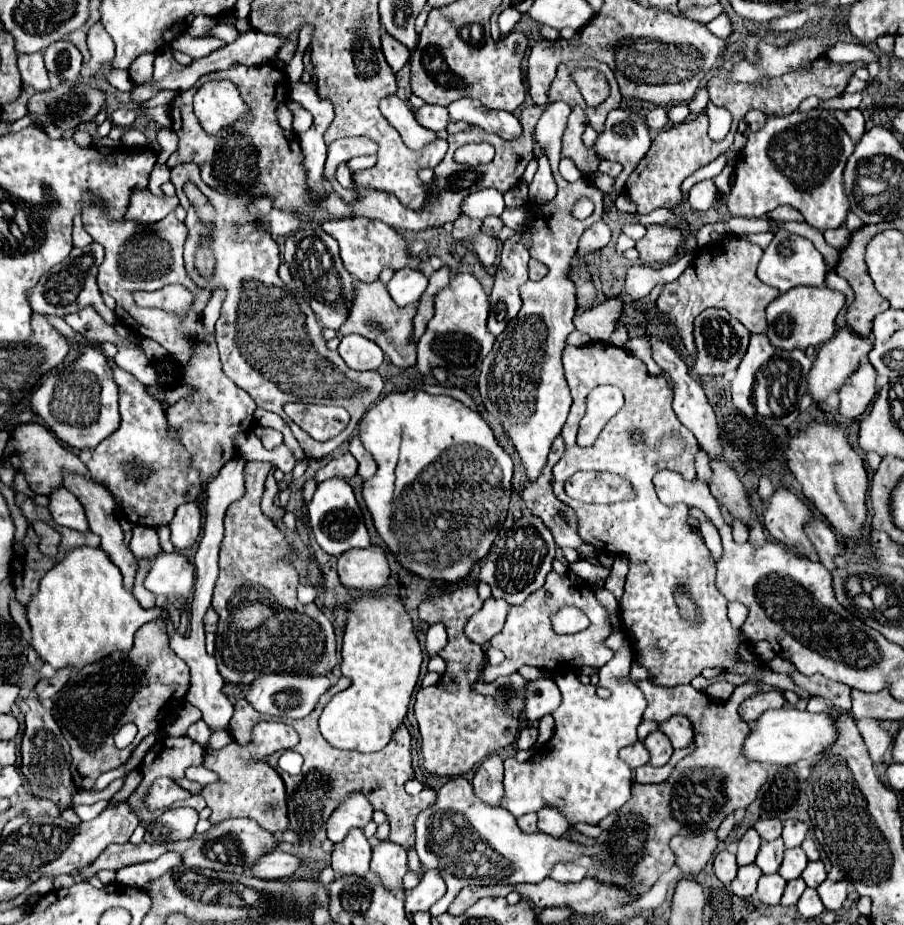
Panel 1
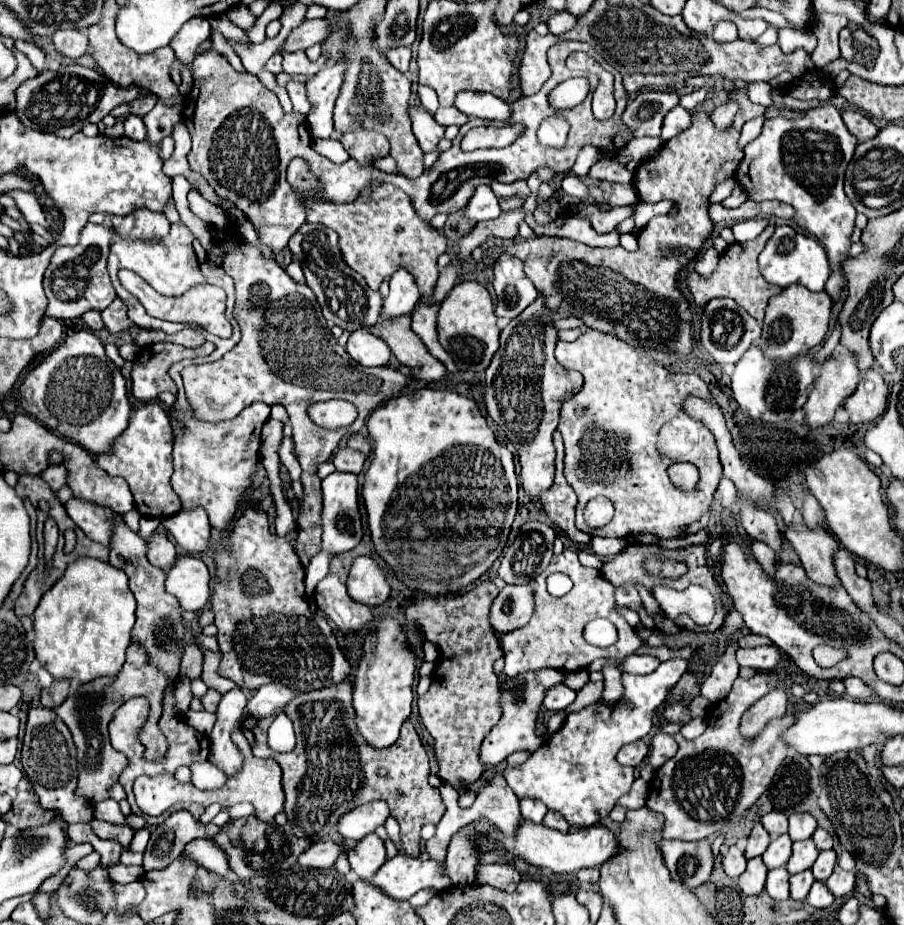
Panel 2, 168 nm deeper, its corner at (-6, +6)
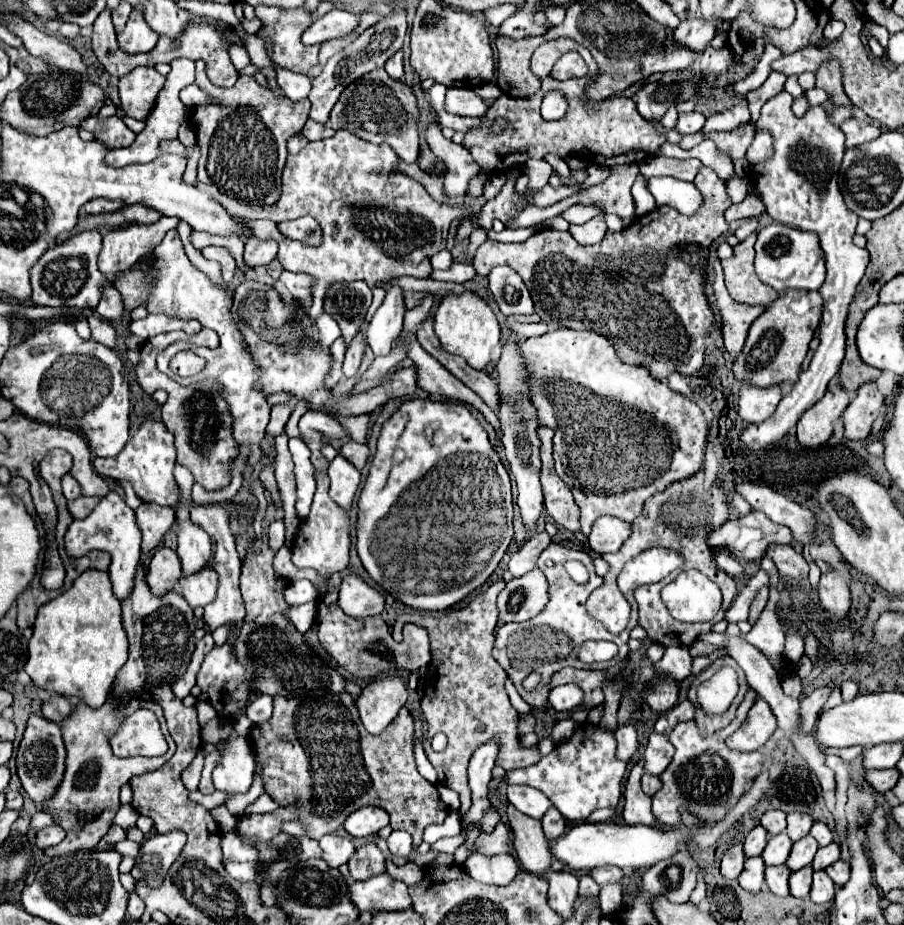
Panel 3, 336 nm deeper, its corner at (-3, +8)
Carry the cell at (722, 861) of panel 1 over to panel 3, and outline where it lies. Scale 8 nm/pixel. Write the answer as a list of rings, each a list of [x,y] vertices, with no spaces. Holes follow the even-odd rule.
[[[734,845],[724,853],[722,859],[722,875],[728,879],[738,879],[738,875],[742,873],[742,865],[746,861],[746,855],[742,851],[742,845]]]

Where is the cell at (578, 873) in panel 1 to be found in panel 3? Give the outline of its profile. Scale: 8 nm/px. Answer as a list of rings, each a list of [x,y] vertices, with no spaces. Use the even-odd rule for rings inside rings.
[[[602,867],[602,869],[594,869],[590,871],[590,875],[594,877],[594,881],[604,887],[608,883],[620,883],[624,879],[624,871],[618,867]]]

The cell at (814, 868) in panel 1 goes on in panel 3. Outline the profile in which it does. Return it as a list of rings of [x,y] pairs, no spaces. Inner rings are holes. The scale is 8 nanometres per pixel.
[[[830,843],[830,845],[818,849],[812,867],[814,867],[814,871],[826,869],[828,865],[832,865],[832,863],[838,861],[838,859],[840,859],[840,845],[838,845],[838,843]]]

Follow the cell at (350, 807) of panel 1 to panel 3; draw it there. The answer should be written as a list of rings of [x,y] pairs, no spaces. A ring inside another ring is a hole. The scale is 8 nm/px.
[[[362,807],[362,809],[356,809],[348,815],[348,819],[344,821],[344,829],[352,837],[368,837],[368,835],[376,835],[388,823],[390,823],[390,817],[384,809]]]

